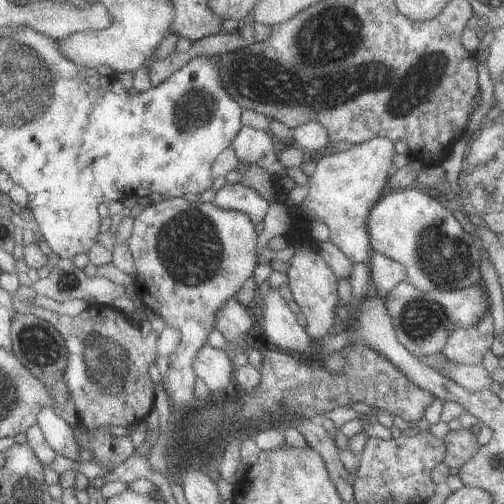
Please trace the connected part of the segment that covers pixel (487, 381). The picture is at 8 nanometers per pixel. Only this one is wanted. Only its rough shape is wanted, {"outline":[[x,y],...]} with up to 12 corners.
{"outline":[[483,364],[435,369],[466,390],[495,387]]}

